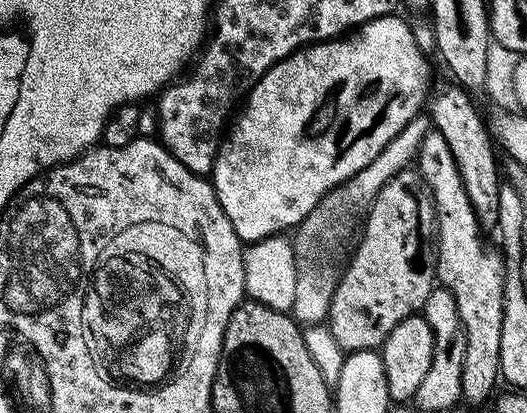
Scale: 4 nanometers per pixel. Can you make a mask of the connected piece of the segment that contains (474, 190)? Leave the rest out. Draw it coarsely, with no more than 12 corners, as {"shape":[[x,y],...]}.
{"shape":[[463,87],[428,97],[432,127],[482,229],[496,229],[495,141]]}

